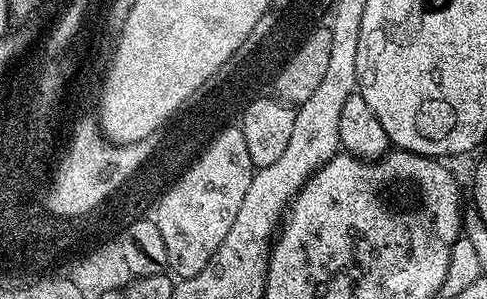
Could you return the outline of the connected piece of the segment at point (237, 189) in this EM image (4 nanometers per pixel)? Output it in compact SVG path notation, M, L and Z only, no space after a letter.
M230 130L218 137L213 148L187 173L185 180L169 197L165 197L162 208L159 209L159 225L163 231L164 247L168 250L168 269L175 278L200 275L200 271L208 267L212 255L216 255L216 247L224 243L236 214L240 212L240 202L244 200L255 172L256 166L252 163L252 155L248 155L248 143L244 141L244 136Z

